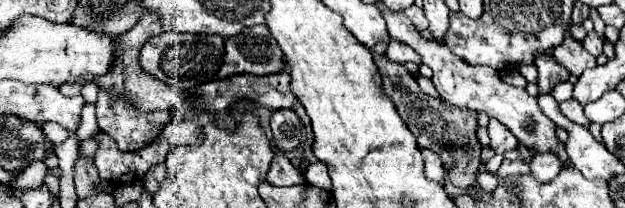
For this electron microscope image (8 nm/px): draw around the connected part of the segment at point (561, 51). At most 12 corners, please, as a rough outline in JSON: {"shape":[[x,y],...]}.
{"shape":[[572,37],[554,47],[554,59],[576,77],[596,59]]}

